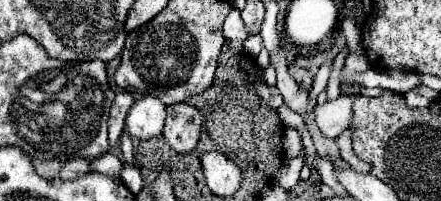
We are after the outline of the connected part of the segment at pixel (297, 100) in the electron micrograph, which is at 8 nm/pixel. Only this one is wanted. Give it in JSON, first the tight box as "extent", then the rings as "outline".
{"extent":[273,52,311,120],"outline":[[[279,52],[279,56],[273,62],[275,70],[277,70],[277,88],[281,92],[281,96],[285,98],[285,104],[289,108],[293,108],[297,114],[301,114],[305,120],[311,120],[311,110],[307,106],[307,90],[301,88],[287,72],[287,64],[283,58],[283,52]]]}

